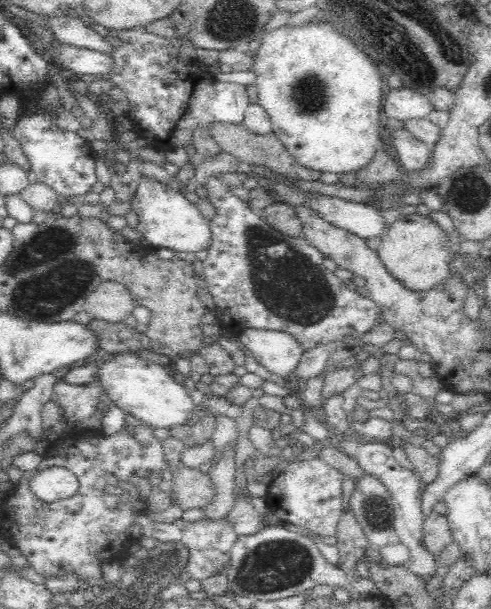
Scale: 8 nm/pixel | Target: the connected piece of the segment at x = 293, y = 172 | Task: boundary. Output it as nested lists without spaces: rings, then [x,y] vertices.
[[[242,122],[235,124],[217,123],[208,127],[207,132],[211,133],[215,143],[217,142],[223,149],[223,153],[233,154],[239,162],[245,161],[250,165],[263,166],[275,173],[289,175],[292,178],[305,181],[318,181],[322,177],[321,172],[313,173],[313,169],[303,168],[290,156],[290,153],[283,148],[281,141],[273,132],[258,135],[252,133]]]

